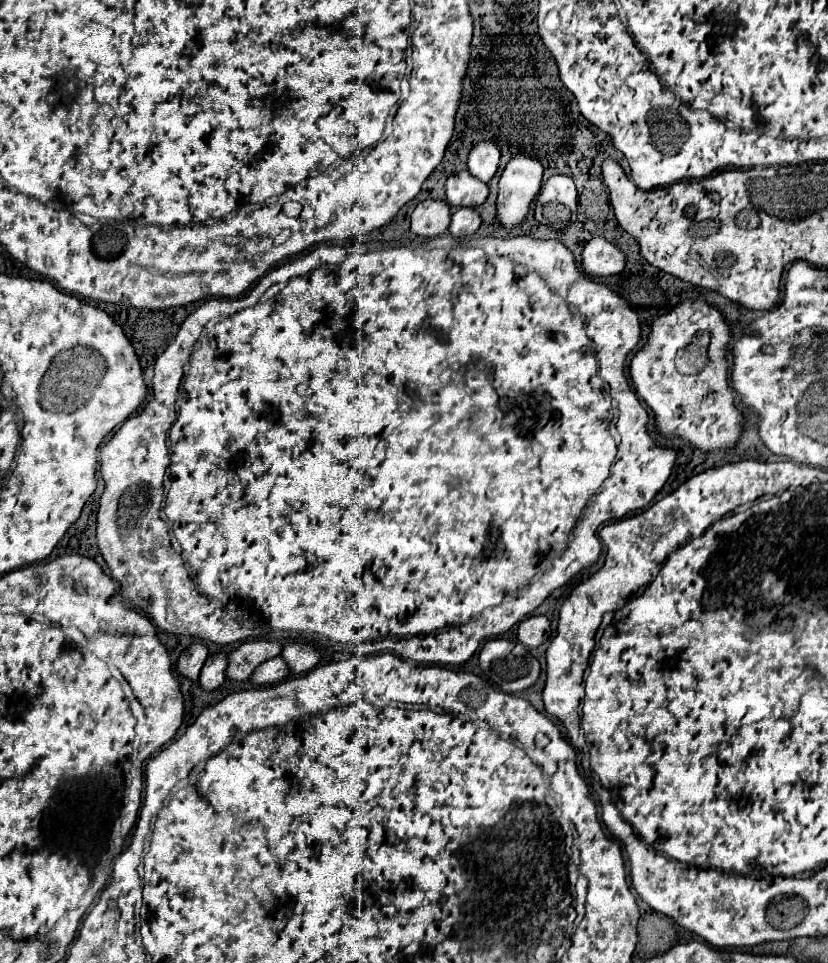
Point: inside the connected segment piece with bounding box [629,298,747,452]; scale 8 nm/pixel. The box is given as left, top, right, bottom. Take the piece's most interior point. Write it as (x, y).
(701, 411)

